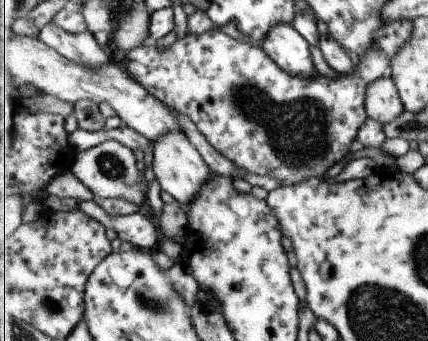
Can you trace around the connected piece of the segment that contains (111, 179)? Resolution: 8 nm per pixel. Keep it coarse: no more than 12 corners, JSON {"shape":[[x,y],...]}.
{"shape":[[112,139],[80,152],[73,174],[103,200],[142,208],[149,185]]}

